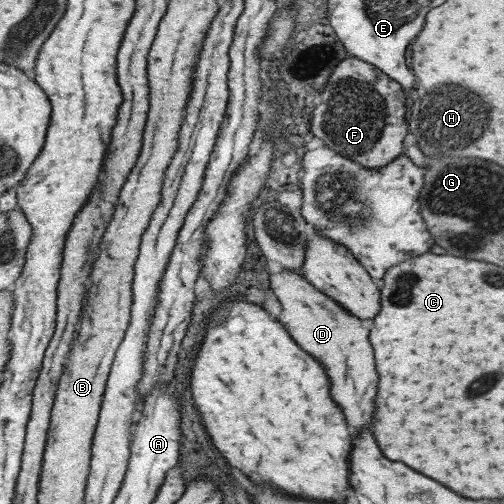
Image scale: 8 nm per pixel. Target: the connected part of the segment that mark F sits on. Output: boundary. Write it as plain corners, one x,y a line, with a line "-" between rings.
350,56
344,60
341,60
337,64
337,67
334,68
333,73
330,74
327,85
324,87
322,94
319,96
319,103
313,110
311,132
313,133
313,136
320,139
326,147
330,148
330,150
333,150
334,152
337,152
340,156
349,157
350,160
353,160
366,168
380,168
381,166
390,164
393,160
396,160
398,156
403,154
402,142
404,142
404,138
409,132
409,124
404,116
406,116
406,95
403,91
403,86
400,83
397,83
396,80
391,79
390,76
385,75
382,70
375,67
373,64
367,63
365,60
354,56

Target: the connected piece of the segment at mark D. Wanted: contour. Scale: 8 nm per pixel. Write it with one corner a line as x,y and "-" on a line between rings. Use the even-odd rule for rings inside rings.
282,269
281,272
270,273
269,279
270,286
282,306
282,312
279,316
280,323
286,325
290,337
298,346
301,346
302,350
306,350
320,364
323,364
331,380
330,396
342,406
342,410
348,418
346,422
350,426
354,426
356,432
362,426
370,426
370,422
372,422
370,418
372,418
372,412
374,412
374,396
376,396
378,374
376,374
376,366
374,366
374,350
368,342
368,328
363,328
362,321
357,316
351,315
351,312
343,309
343,306
319,291
305,275

